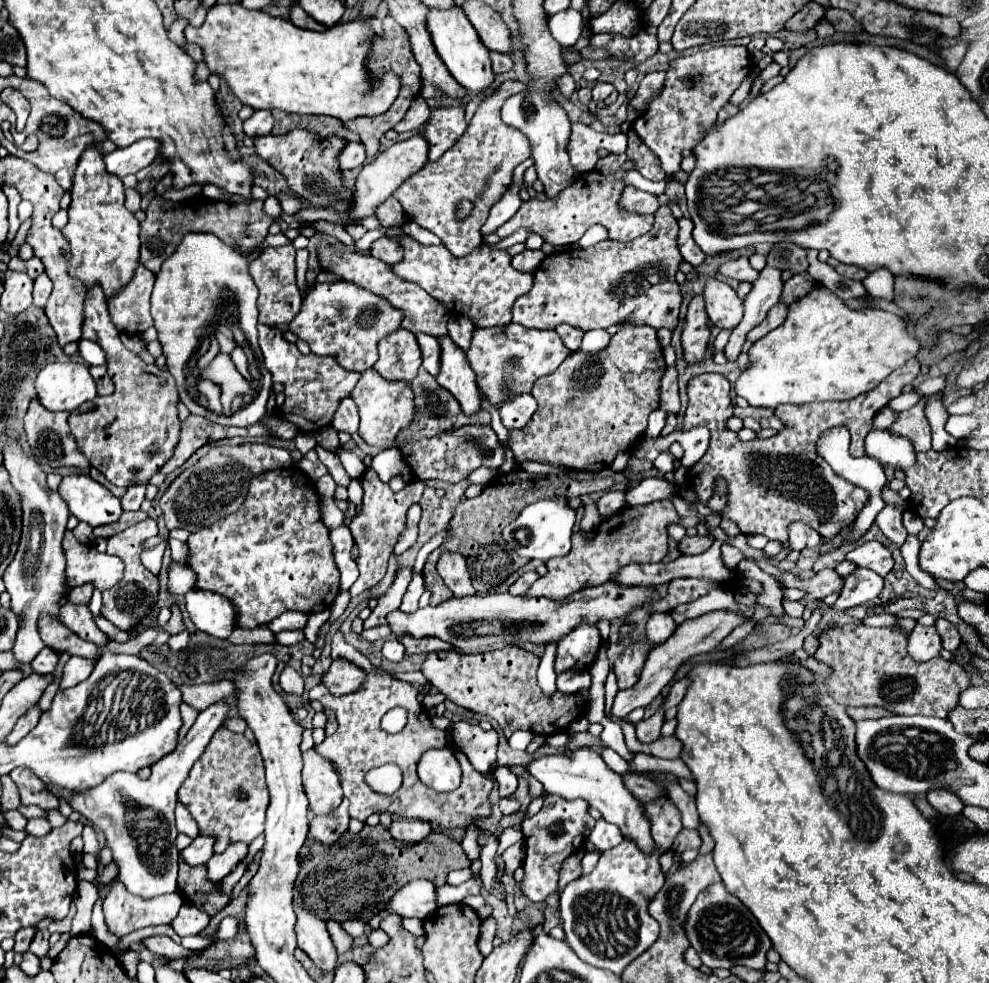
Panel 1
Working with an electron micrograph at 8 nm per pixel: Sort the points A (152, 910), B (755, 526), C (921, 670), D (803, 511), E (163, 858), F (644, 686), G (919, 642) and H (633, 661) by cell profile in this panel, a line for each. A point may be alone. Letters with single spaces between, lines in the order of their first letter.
A
B D
C
E
F
G
H

